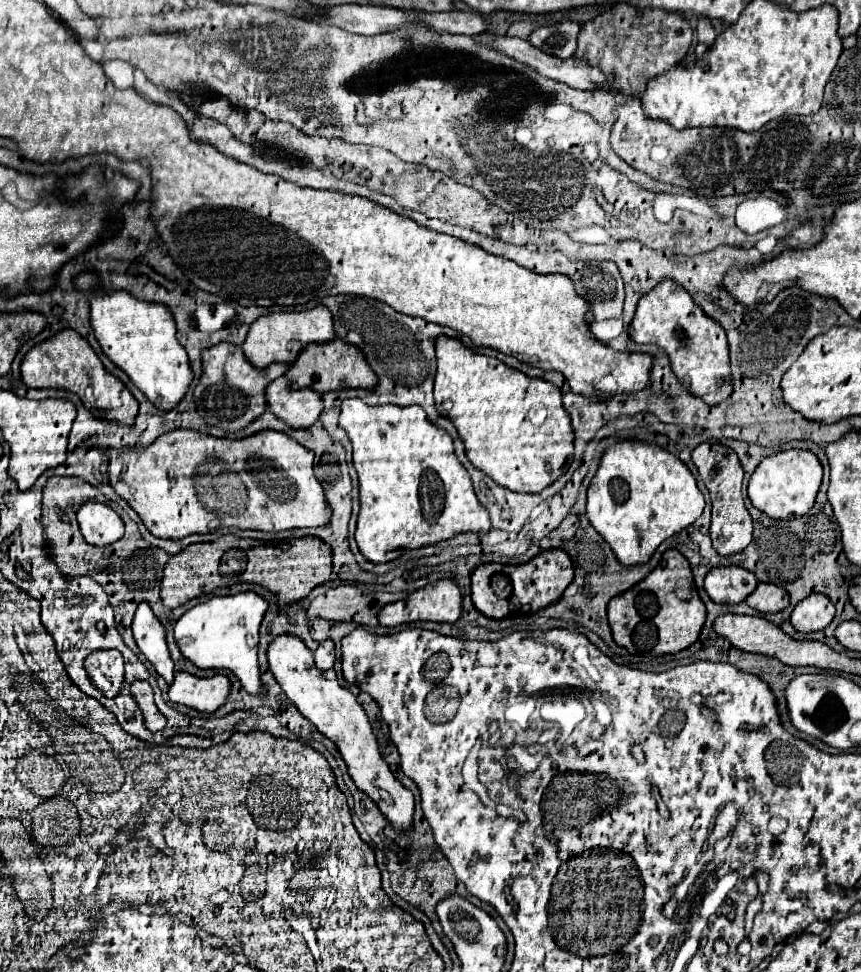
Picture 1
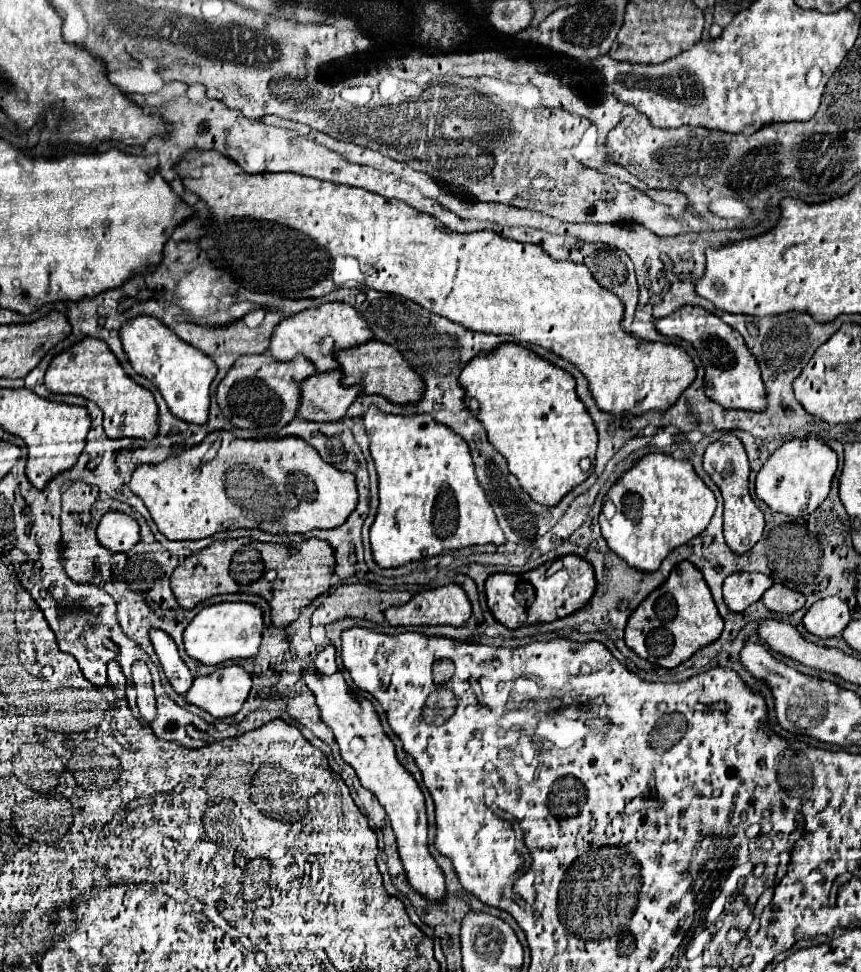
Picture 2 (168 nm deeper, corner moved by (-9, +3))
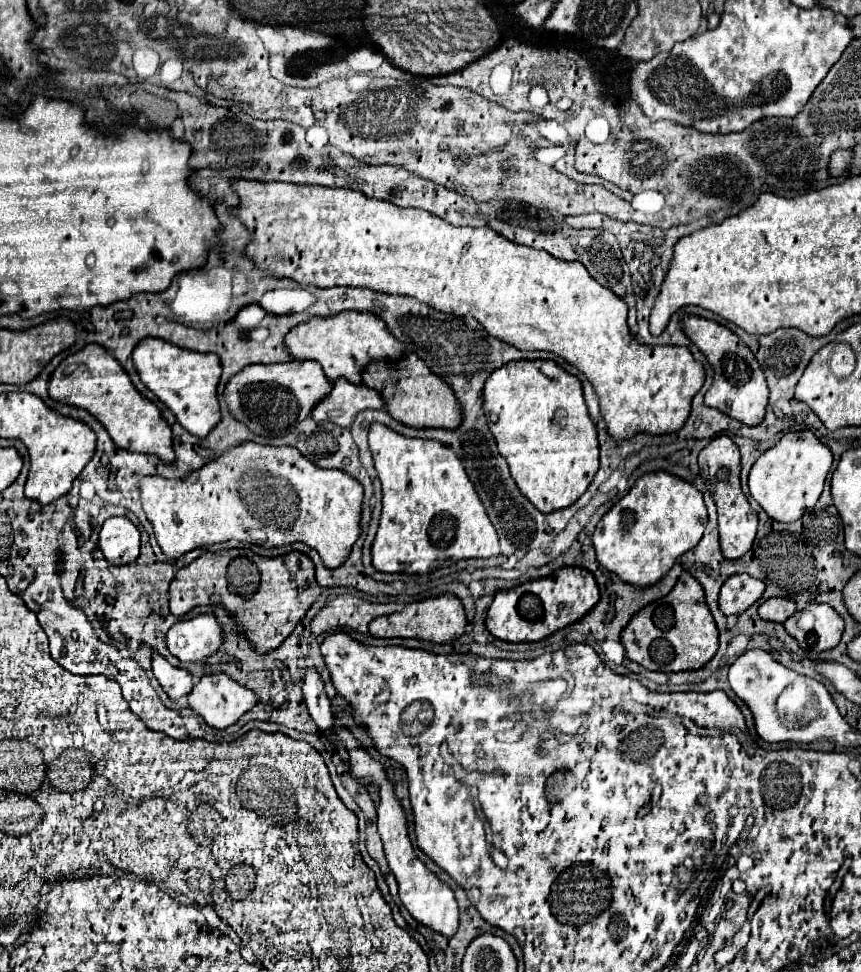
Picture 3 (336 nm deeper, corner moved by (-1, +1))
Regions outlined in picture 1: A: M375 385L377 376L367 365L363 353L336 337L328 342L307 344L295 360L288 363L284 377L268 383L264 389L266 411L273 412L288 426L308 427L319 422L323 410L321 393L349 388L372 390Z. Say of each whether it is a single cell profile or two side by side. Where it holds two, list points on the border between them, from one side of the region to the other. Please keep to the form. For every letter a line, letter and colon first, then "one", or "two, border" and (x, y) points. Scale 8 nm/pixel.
A: two, border (283, 377), (292, 388), (308, 387), (320, 393)

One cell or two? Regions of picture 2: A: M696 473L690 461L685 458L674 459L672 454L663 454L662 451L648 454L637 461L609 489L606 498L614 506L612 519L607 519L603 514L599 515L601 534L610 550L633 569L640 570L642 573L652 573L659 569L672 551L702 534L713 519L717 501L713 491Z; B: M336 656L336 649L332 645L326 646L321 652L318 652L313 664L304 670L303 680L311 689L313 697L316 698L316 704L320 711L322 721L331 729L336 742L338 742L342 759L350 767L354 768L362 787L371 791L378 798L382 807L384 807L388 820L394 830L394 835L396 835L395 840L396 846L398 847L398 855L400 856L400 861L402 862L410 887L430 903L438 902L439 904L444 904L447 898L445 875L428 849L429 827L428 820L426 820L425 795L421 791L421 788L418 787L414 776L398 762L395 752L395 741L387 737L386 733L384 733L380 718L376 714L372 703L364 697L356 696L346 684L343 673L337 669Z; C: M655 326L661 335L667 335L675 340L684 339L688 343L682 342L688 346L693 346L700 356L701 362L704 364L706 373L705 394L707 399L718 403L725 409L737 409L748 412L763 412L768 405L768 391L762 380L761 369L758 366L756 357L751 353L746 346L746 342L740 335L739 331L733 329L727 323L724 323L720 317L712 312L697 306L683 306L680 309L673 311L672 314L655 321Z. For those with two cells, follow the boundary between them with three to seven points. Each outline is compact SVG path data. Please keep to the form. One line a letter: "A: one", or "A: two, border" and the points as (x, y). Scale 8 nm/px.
A: one
B: two, border (312, 664), (313, 668), (320, 675), (327, 675), (338, 671)
C: one

